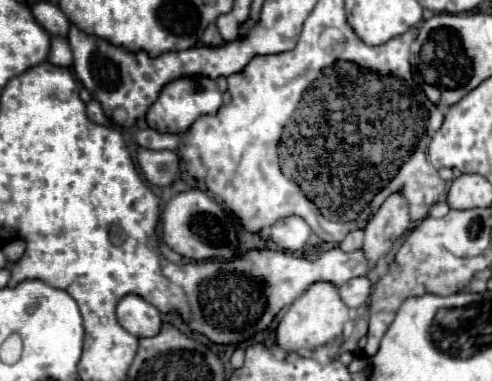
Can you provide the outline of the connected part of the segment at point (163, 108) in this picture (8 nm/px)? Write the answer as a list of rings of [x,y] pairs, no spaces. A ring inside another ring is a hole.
[[[185,76],[185,78],[177,78],[171,80],[169,84],[165,84],[159,92],[159,98],[151,104],[151,108],[145,114],[145,120],[151,128],[161,130],[161,132],[185,132],[191,122],[195,122],[199,118],[199,114],[215,114],[217,108],[221,106],[221,92],[217,90],[217,82],[209,76]]]

